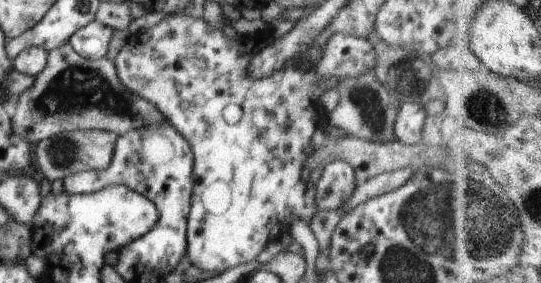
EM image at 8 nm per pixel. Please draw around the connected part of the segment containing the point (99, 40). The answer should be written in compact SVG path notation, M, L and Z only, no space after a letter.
M93 20L85 27L78 29L71 36L69 43L75 53L78 53L82 58L101 59L107 55L113 31L111 27Z

